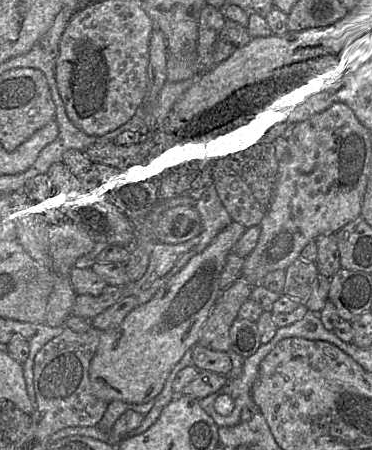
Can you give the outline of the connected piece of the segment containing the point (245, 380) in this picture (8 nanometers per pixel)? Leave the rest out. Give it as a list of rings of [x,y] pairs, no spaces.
[[[274,335],[269,342],[261,344],[253,355],[245,358],[239,377],[227,376],[227,382],[221,389],[198,400],[218,427],[234,426],[241,422],[241,410],[245,406],[252,413],[259,412],[252,400],[251,388],[258,376],[260,363],[282,339],[284,336]]]

